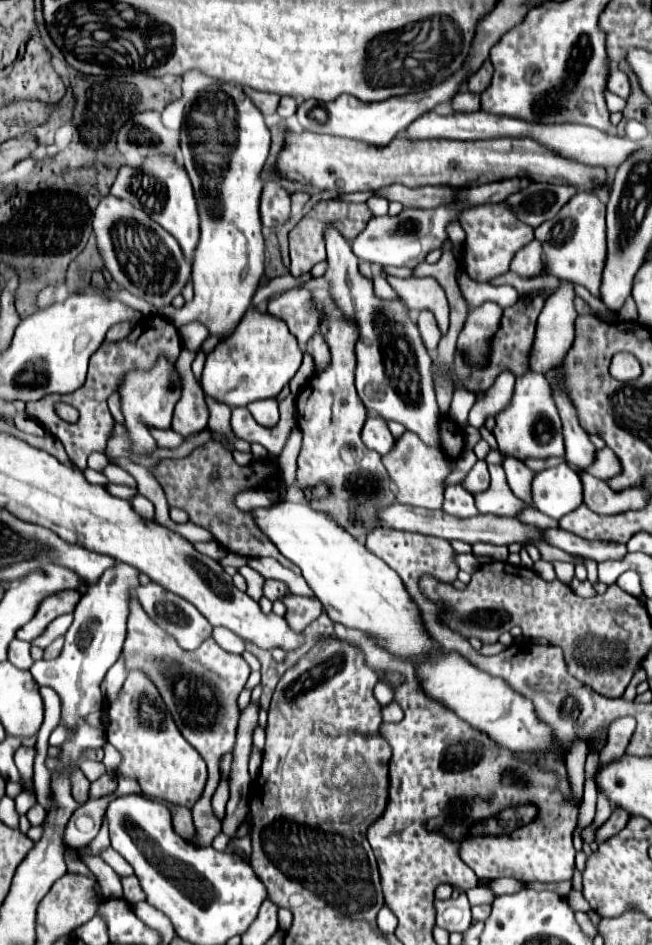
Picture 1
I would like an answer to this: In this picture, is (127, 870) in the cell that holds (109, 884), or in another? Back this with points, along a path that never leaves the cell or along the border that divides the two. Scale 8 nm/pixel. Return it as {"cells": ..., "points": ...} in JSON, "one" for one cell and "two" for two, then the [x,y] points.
{"cells":"two","points":[[102,858],[109,865],[111,865],[111,867],[113,867],[113,869],[122,878]]}

